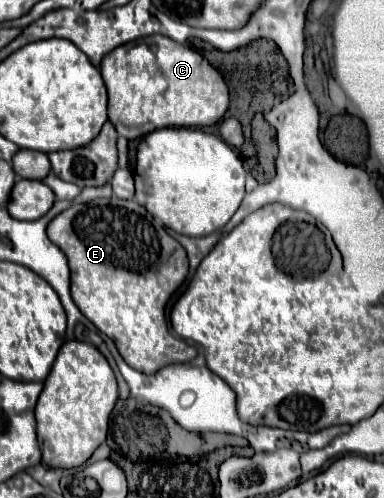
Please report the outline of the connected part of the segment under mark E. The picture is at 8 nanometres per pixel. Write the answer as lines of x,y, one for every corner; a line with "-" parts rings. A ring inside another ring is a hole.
96,198
86,204
72,204
68,210
60,212
46,228
48,238
66,254
70,266
70,294
80,312
108,338
114,340
120,356
144,374
154,374
162,366
174,362
190,362
198,350
182,338
170,334
164,308
174,290
184,282
188,274
186,250
166,232
158,218
150,216
134,200

